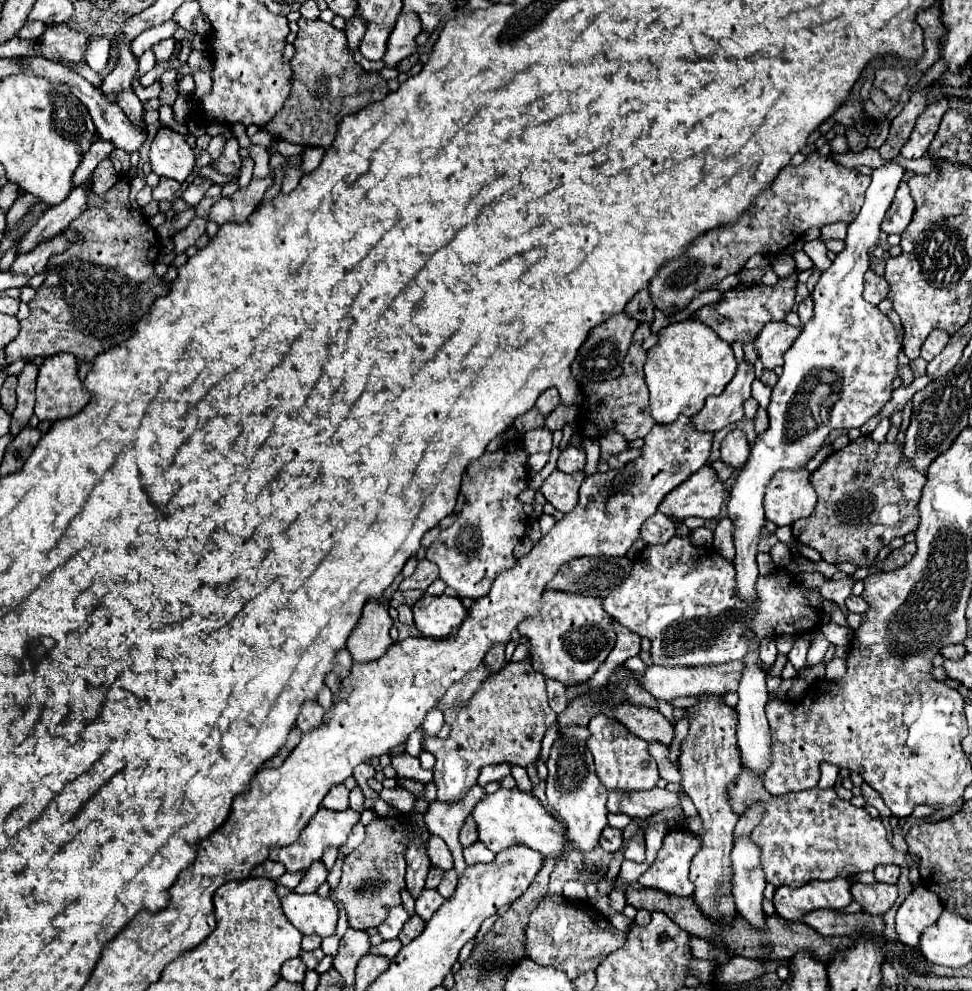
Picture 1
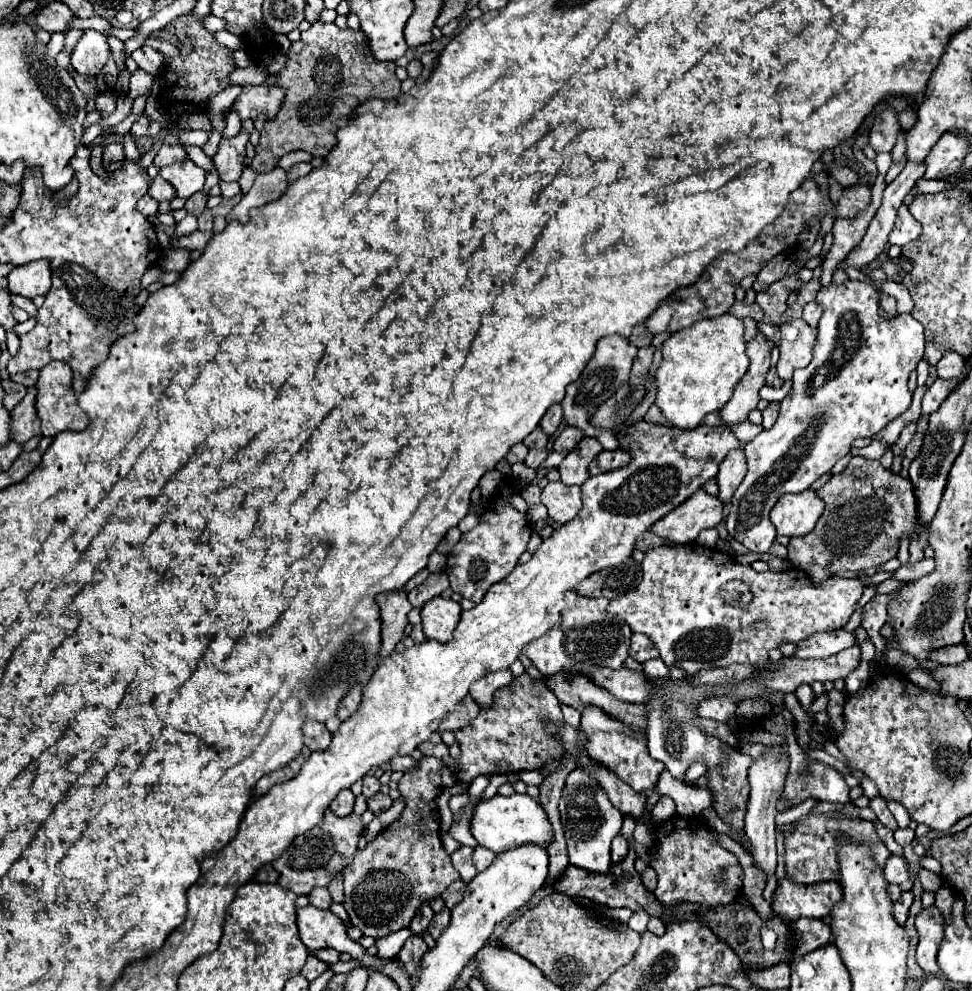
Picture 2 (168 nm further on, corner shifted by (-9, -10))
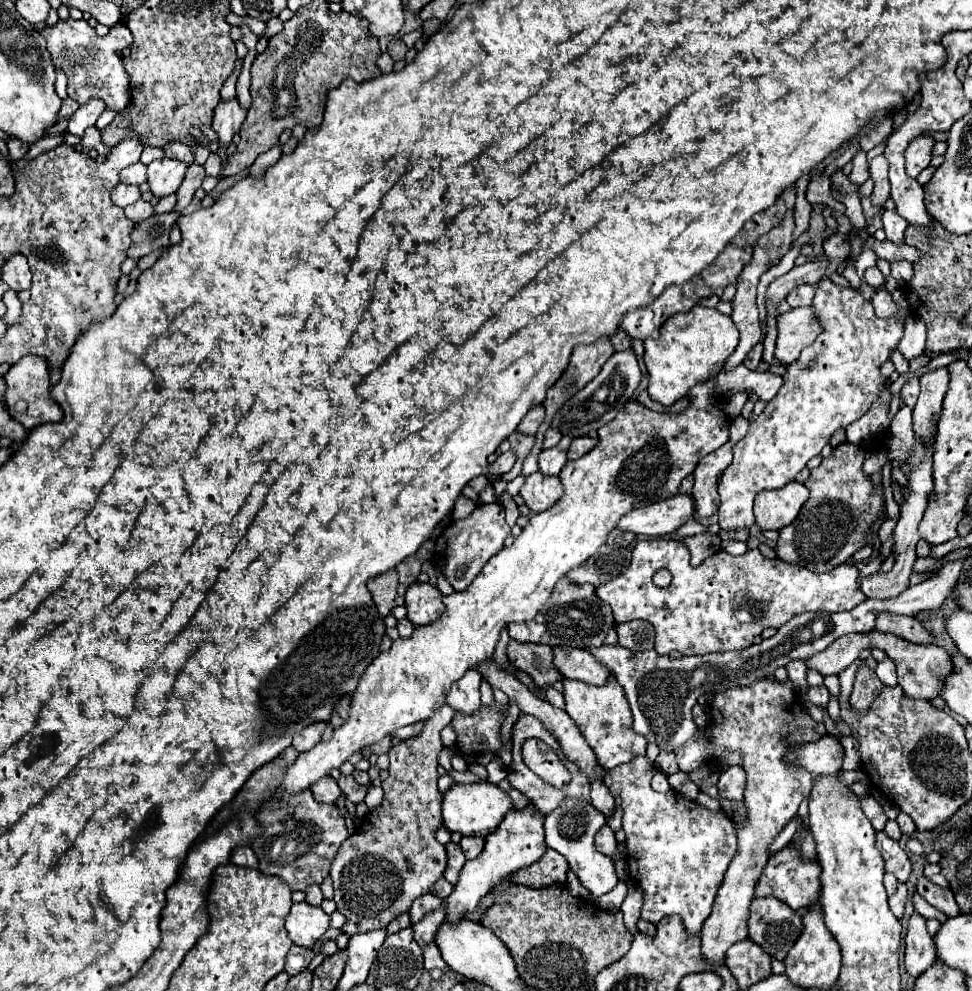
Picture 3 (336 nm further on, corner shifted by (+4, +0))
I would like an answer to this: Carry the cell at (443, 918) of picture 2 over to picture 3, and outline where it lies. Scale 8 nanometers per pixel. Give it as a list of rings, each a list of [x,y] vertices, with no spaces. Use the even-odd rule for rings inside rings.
[[[436,908],[434,912],[428,912],[420,922],[416,922],[416,924],[412,926],[412,930],[414,930],[414,940],[416,940],[418,944],[432,942],[442,922],[444,922],[444,908]]]

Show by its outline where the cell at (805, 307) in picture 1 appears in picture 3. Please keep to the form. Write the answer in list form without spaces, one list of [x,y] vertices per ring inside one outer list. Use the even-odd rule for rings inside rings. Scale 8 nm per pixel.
[[[800,286],[798,290],[792,290],[788,296],[786,296],[786,302],[792,306],[792,308],[800,308],[800,306],[810,306],[812,304],[812,298],[814,298],[814,286]]]

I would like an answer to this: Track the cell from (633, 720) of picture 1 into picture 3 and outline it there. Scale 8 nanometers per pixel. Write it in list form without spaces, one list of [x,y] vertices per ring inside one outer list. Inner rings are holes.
[[[510,640],[508,644],[508,658],[510,662],[526,672],[538,688],[548,688],[558,680],[564,680],[562,674],[554,666],[554,654],[550,646],[540,644],[520,644]]]

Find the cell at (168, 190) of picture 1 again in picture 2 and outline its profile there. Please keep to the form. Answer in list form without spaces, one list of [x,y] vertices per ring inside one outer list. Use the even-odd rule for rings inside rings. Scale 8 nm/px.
[[[159,174],[153,178],[151,186],[149,186],[149,196],[153,196],[155,200],[173,200],[175,198],[175,190],[173,186],[163,180]]]

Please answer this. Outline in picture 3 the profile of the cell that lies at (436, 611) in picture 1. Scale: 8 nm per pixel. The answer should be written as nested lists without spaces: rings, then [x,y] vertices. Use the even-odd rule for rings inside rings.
[[[414,582],[412,586],[408,586],[406,592],[406,608],[408,608],[408,620],[414,626],[426,626],[438,620],[440,614],[444,612],[442,594],[432,584]]]

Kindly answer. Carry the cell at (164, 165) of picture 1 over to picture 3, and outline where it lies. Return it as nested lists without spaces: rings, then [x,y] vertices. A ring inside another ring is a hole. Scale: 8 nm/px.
[[[162,158],[148,164],[148,184],[150,184],[152,194],[156,198],[174,194],[184,180],[186,168],[188,166],[184,162],[172,160],[172,158]]]

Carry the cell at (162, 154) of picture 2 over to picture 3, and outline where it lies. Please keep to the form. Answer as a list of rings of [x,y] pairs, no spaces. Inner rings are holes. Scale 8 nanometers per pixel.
[[[168,142],[168,144],[164,146],[164,156],[182,160],[182,162],[186,162],[186,164],[192,164],[192,152],[190,152],[190,148],[188,148],[186,144],[182,144],[182,142]]]

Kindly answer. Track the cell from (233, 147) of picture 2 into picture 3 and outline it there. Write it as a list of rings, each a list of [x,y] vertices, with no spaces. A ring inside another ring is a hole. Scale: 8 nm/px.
[[[236,98],[230,102],[220,102],[218,108],[214,108],[212,130],[216,132],[220,146],[230,146],[232,136],[240,130],[244,118],[246,118],[246,110],[238,104]]]

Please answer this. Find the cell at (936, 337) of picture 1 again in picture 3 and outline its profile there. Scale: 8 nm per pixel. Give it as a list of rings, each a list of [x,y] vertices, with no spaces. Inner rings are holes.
[[[936,368],[920,378],[922,392],[914,406],[914,432],[920,436],[920,440],[926,440],[932,434],[932,422],[940,416],[948,380],[948,368]]]

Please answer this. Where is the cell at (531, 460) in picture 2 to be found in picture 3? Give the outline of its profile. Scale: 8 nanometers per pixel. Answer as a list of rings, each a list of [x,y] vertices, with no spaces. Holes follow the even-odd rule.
[[[508,450],[508,452],[500,454],[500,456],[490,464],[490,474],[506,474],[506,472],[510,472],[512,466],[514,466],[514,462],[516,462],[516,452]]]

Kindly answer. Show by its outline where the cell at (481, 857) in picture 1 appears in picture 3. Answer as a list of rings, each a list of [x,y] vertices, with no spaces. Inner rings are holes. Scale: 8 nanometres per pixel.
[[[464,836],[462,842],[460,842],[460,848],[462,848],[464,856],[466,856],[468,860],[472,860],[472,858],[476,858],[476,856],[482,852],[482,848],[484,848],[484,838],[480,838],[480,836]]]

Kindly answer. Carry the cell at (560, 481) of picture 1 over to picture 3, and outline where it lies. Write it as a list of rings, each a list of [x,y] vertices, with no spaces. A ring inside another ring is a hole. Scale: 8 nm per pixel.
[[[534,472],[526,476],[526,482],[520,490],[520,496],[524,498],[526,506],[538,514],[554,506],[562,498],[562,482],[558,476],[544,476],[542,472]]]

